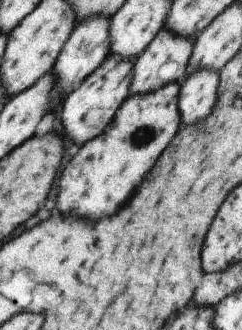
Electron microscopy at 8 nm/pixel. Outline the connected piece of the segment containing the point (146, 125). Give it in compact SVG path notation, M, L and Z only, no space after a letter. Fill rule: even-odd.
M169 83L143 96L128 96L105 130L79 147L59 176L57 210L61 214L99 220L103 216L111 216L129 200L137 184L179 128L179 85Z

